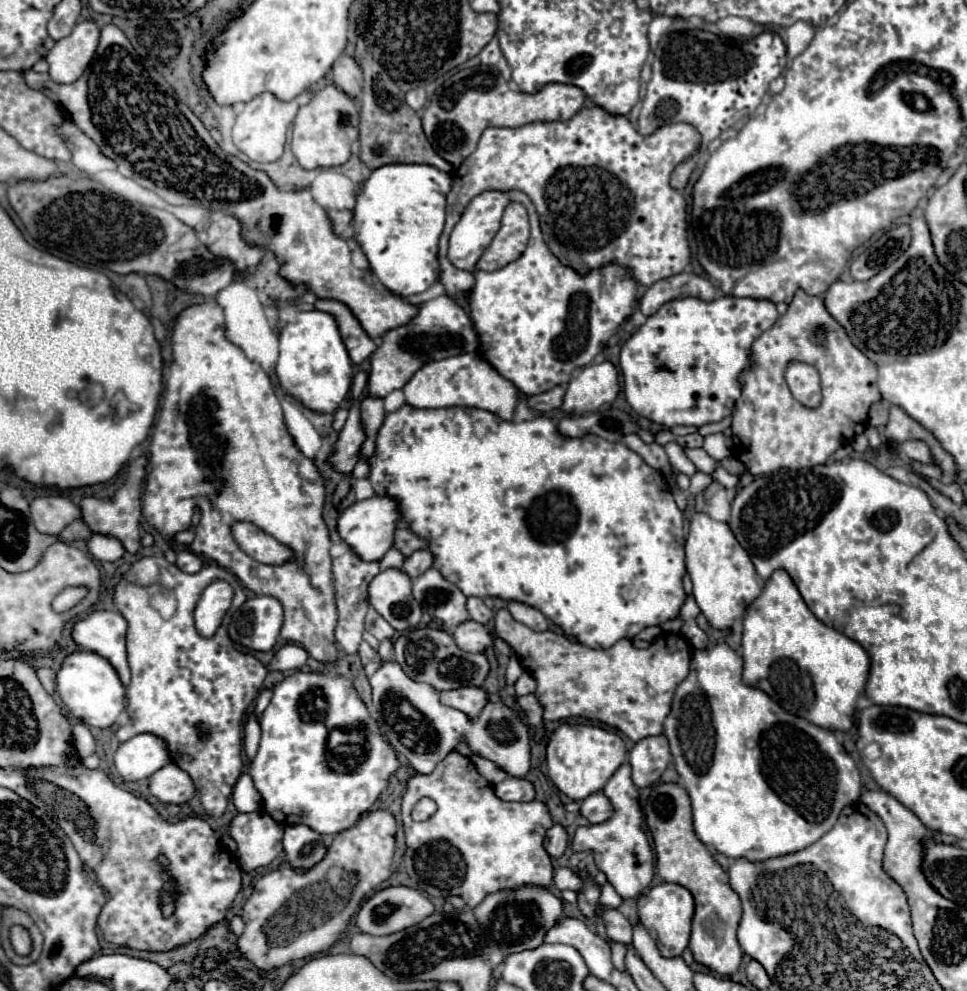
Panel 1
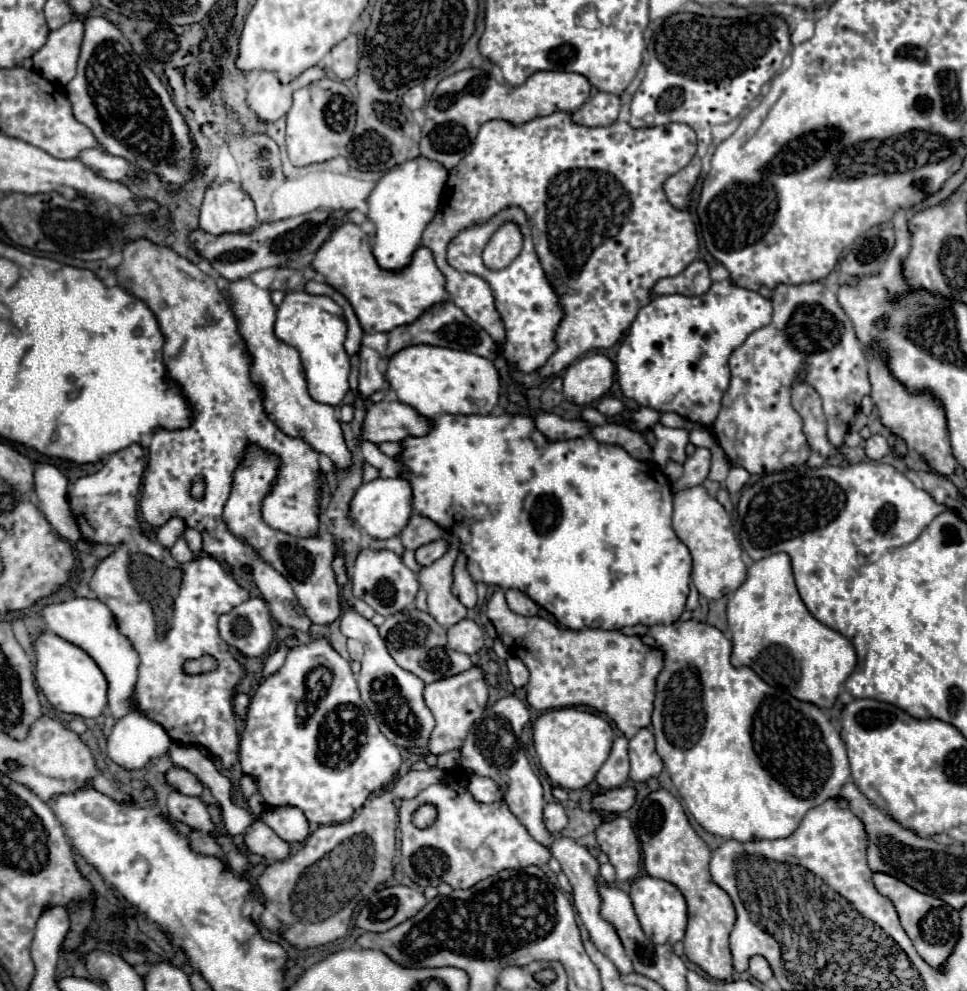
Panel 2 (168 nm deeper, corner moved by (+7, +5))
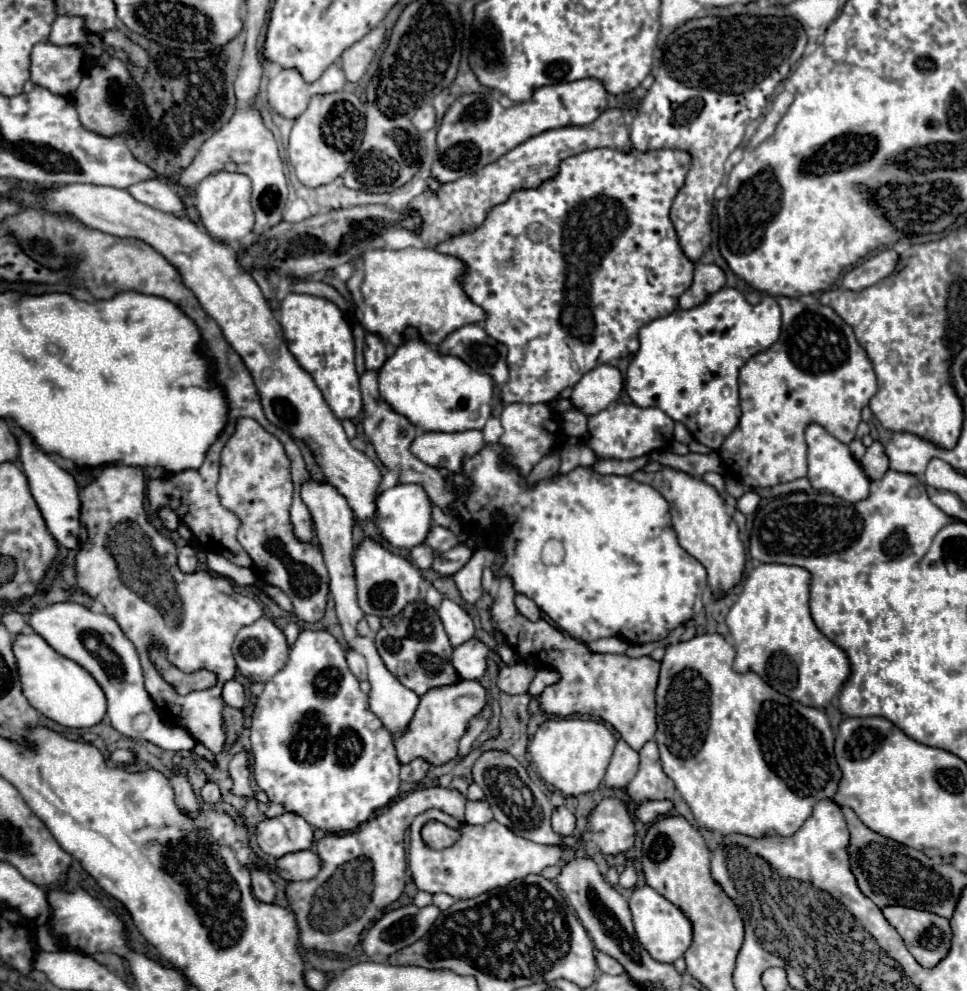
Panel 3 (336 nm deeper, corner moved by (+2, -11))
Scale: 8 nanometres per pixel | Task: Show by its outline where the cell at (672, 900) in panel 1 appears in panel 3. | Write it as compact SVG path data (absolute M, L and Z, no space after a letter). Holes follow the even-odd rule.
M650 886L634 888L630 896L630 912L632 912L632 922L636 928L636 936L640 940L640 946L658 962L672 964L676 958L684 956L692 942L692 924L690 920L682 914L680 908L676 908L672 902L668 902L664 896L660 896L656 890Z

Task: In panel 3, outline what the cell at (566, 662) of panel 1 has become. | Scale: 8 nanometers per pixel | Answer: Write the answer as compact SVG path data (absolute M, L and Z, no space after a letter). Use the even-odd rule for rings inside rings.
M510 576L500 578L500 588L492 606L494 624L500 632L504 632L510 646L522 656L526 662L536 662L540 666L554 668L562 674L558 684L548 686L540 694L540 706L548 714L556 716L572 716L572 714L588 714L602 718L612 724L614 730L634 748L640 750L648 740L654 738L656 732L656 702L654 690L658 684L660 662L650 656L628 658L622 654L594 654L582 642L566 636L562 630L546 622L544 618L532 622L514 606L514 586Z

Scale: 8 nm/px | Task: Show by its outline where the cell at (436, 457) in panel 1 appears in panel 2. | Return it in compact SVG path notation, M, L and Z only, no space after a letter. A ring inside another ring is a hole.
M441 414L437 418L431 418L431 424L435 424L435 428L431 428L431 432L427 436L411 436L411 440L401 440L401 452L397 454L395 460L399 460L405 470L399 474L401 478L405 478L411 484L413 490L413 510L421 516L427 516L429 520L433 520L435 524L439 524L445 532L447 538L459 540L459 550L465 552L467 556L467 570L471 572L471 578L475 582L483 582L487 586L501 586L501 588L519 588L521 592L527 592L527 596L531 596L531 600L535 600L541 608L545 608L549 614L553 614L557 618L559 624L563 624L569 630L583 630L583 628L603 628L603 630L621 630L625 626L635 626L635 624L645 624L645 626L653 626L653 624L673 624L679 620L683 608L685 608L685 600L689 594L689 574L691 574L691 556L689 550L685 548L685 544L679 542L679 538L675 536L673 528L671 528L671 514L673 514L673 498L671 498L671 484L667 480L667 476L657 470L657 466L649 466L647 462L639 462L635 460L625 448L621 446L613 446L613 444L603 444L599 440L595 440L593 436L583 436L583 438L573 438L573 440L547 440L537 428L535 428L535 418L533 416L523 416L523 414L501 414L501 416L481 416L481 414Z

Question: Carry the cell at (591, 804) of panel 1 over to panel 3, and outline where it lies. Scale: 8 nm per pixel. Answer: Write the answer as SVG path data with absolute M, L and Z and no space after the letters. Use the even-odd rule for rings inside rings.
M660 800L660 802L644 802L636 810L636 818L640 822L656 822L660 816L666 816L674 810L672 800Z

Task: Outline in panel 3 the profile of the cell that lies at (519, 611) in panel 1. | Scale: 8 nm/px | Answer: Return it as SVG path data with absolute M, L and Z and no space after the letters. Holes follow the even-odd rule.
M516 594L514 602L516 602L518 612L524 614L526 618L530 618L530 620L538 620L538 618L540 618L540 608L538 608L528 596L524 596L524 594Z

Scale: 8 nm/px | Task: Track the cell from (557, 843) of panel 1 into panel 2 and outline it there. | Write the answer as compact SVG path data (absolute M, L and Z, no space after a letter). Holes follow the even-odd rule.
M551 802L545 806L543 810L543 822L547 824L549 832L559 834L565 826L567 826L567 816L565 816L565 808L559 802Z

